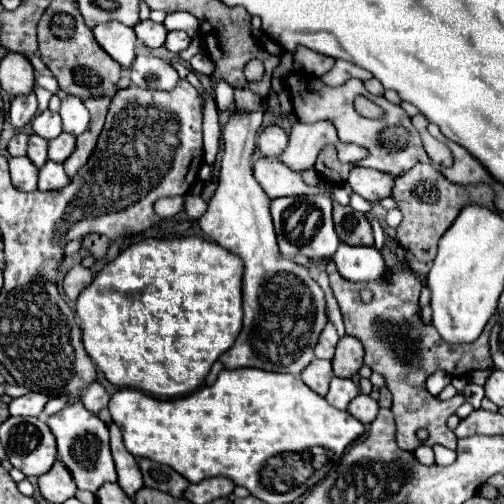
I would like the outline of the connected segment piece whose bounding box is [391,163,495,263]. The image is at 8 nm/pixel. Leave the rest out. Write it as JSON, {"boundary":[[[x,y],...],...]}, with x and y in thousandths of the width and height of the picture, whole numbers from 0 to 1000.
{"boundary":[[[827,323],[812,343],[784,355],[776,391],[792,403],[792,415],[800,423],[800,438],[788,450],[792,486],[804,490],[819,510],[843,522],[855,522],[863,514],[867,482],[875,466],[895,450],[895,442],[903,438],[903,431],[923,407],[958,403],[962,411],[982,419],[978,411],[982,379],[974,379],[966,363],[946,363],[942,371],[915,371],[907,363],[887,359],[859,327],[839,327],[839,323]]]}

